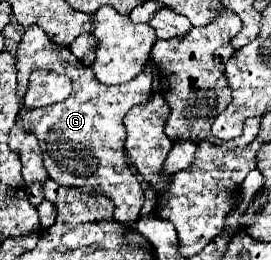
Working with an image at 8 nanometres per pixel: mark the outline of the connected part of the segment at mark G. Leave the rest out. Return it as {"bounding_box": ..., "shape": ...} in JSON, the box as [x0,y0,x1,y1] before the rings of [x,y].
{"bounding_box":[16,27,154,223],"shape":[[[40,27],[26,29],[22,43],[18,45],[16,67],[18,67],[18,95],[26,91],[26,83],[34,67],[70,75],[72,79],[74,91],[66,101],[24,113],[26,117],[24,121],[30,125],[32,133],[40,143],[44,167],[48,169],[50,179],[62,183],[64,187],[76,187],[82,189],[84,193],[100,193],[108,197],[116,207],[114,221],[134,223],[144,203],[144,191],[126,161],[124,149],[126,133],[122,119],[130,107],[146,103],[146,99],[150,99],[154,77],[150,67],[144,67],[142,75],[138,75],[130,83],[104,85],[94,77],[90,67],[84,67],[76,59],[69,47],[58,47],[56,43],[50,43],[50,39]]]}

